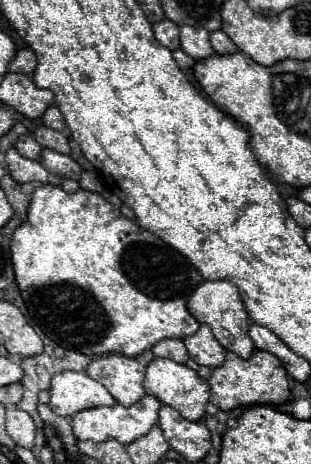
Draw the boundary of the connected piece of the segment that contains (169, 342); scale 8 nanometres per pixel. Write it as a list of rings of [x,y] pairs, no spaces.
[[[163,339],[163,341],[159,341],[153,347],[153,355],[155,357],[167,357],[167,359],[177,361],[177,363],[185,363],[189,359],[187,347],[181,339]]]

